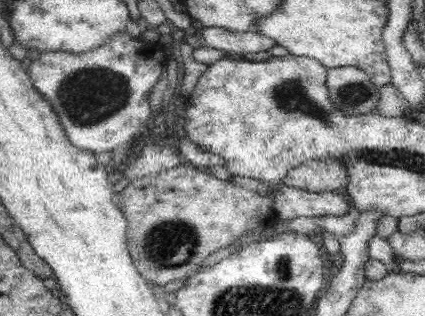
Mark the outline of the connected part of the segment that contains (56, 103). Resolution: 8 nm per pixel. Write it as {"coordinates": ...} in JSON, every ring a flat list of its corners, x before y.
{"coordinates":[[126,32,116,33,105,44,89,52,65,51,43,52,29,66,29,76,38,94,49,101,50,107,58,113,66,138,74,147,91,152,112,152,118,145,130,144,144,129,146,119,152,117,148,93,165,73,167,60,162,44,149,43,142,38,132,38]]}

